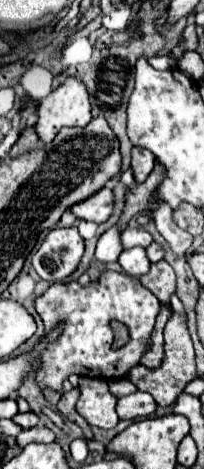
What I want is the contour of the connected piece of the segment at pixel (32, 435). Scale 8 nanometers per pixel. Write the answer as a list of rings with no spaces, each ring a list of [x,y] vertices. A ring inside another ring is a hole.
[[[34,426],[30,430],[22,430],[22,434],[18,434],[16,440],[22,448],[30,442],[54,442],[54,432],[46,426]]]

